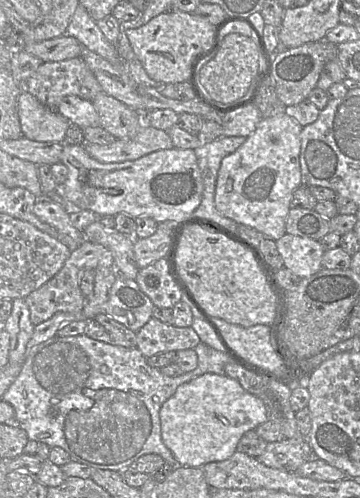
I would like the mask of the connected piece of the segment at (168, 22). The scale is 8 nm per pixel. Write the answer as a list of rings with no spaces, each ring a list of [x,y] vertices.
[[[182,11],[164,12],[138,28],[126,31],[136,59],[148,76],[161,85],[188,81],[195,59],[212,43],[212,25],[206,18]]]

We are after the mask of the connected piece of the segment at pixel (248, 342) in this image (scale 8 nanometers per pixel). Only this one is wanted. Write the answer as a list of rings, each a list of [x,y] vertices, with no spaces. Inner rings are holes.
[[[216,317],[214,322],[220,329],[228,348],[266,369],[275,372],[282,370],[282,361],[270,343],[268,325],[243,327]]]

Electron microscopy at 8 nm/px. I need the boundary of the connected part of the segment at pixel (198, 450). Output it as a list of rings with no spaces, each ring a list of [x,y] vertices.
[[[213,373],[181,384],[162,404],[159,417],[162,441],[178,465],[199,468],[230,458],[244,433],[268,421],[260,398],[247,392],[237,380]]]

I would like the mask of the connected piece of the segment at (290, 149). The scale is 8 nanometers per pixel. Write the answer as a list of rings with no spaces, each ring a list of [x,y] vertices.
[[[286,113],[261,119],[245,142],[221,161],[216,181],[215,207],[222,216],[254,228],[272,240],[278,240],[286,234],[286,218],[293,193],[302,185],[302,128]]]

